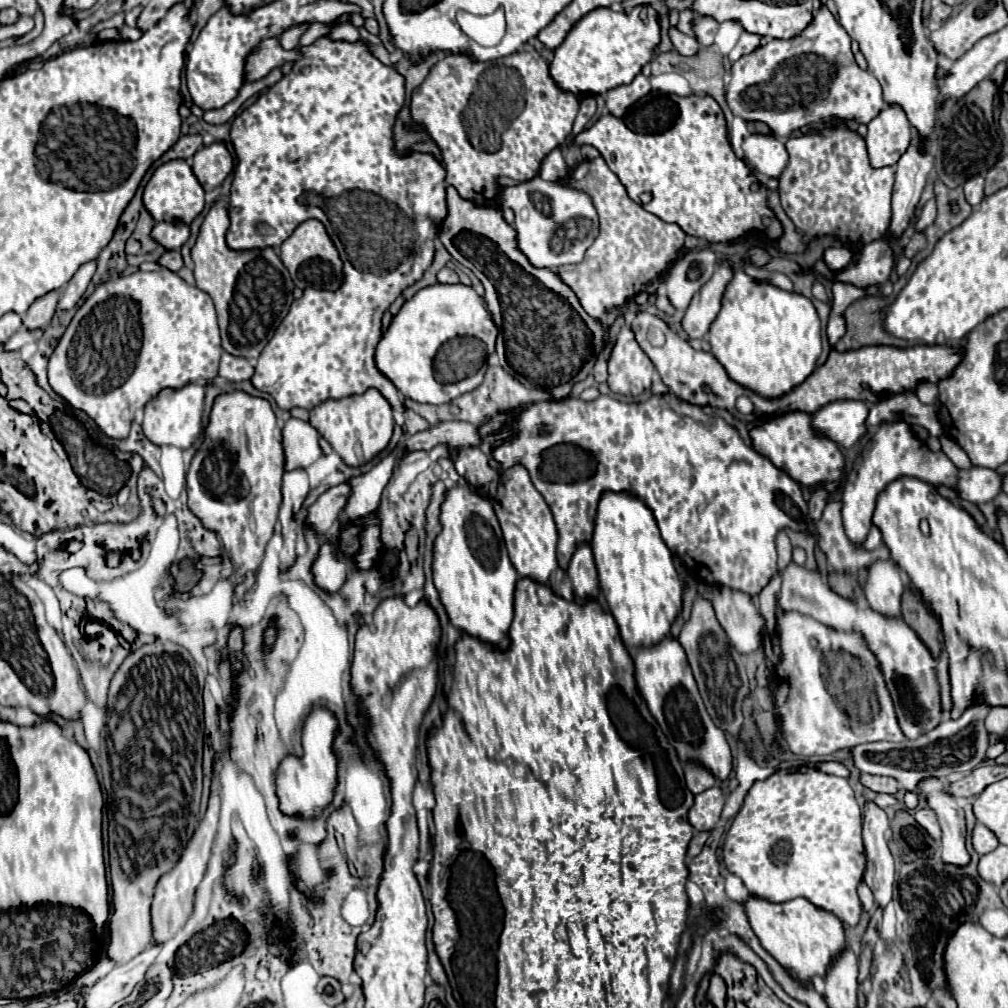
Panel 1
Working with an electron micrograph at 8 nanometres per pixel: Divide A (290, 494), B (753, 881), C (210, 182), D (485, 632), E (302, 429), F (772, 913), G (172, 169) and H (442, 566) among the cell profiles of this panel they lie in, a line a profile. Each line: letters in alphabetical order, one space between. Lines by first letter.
A
B
C
D H
E
F
G

